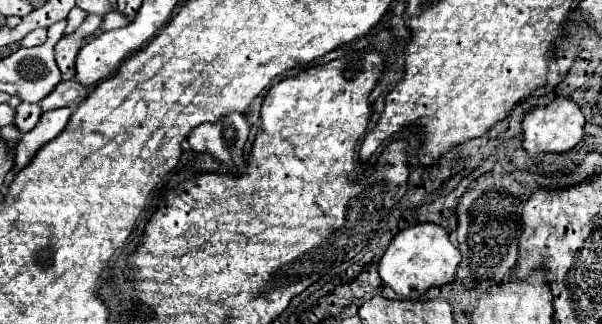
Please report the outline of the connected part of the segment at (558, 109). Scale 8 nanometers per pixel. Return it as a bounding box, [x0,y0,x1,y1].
[523,97,585,155]

